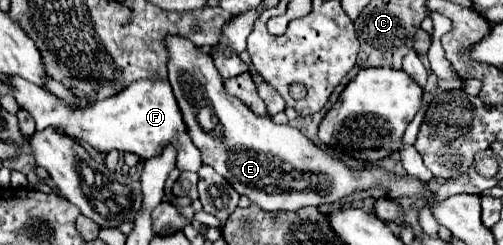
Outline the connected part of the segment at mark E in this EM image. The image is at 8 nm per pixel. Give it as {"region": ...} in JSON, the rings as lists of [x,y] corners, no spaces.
{"region":[[[168,36],[168,52],[168,82],[182,110],[188,134],[194,146],[202,152],[202,162],[212,166],[240,196],[246,196],[262,210],[276,212],[334,204],[356,190],[378,184],[386,186],[388,196],[392,198],[424,196],[428,204],[434,200],[434,194],[424,188],[424,182],[412,176],[396,178],[376,166],[352,172],[342,162],[316,148],[300,130],[292,126],[278,126],[268,116],[252,114],[238,98],[232,98],[224,90],[222,76],[218,74],[212,58],[198,52],[186,38]]]}

